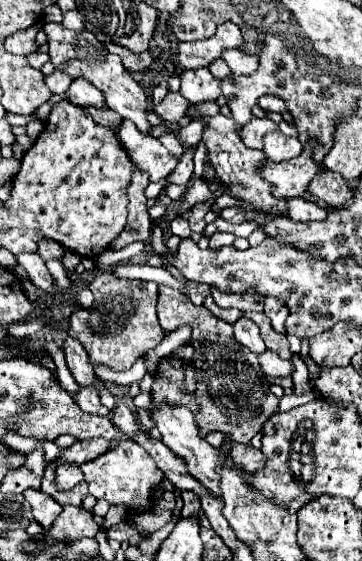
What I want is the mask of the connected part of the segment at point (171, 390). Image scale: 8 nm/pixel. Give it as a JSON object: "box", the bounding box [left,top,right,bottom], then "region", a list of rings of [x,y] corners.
{"box":[151,286,279,442],"region":[[[159,286],[159,302],[157,302],[157,316],[159,324],[165,334],[171,334],[173,330],[181,326],[191,326],[193,334],[189,338],[189,346],[195,348],[191,366],[197,370],[197,394],[187,396],[183,392],[183,378],[173,376],[161,376],[155,378],[155,384],[151,388],[153,402],[169,402],[187,406],[201,428],[201,436],[219,430],[233,438],[235,442],[251,442],[251,438],[263,428],[263,424],[277,412],[279,398],[269,392],[269,382],[261,370],[261,364],[257,360],[257,354],[249,352],[243,344],[237,344],[233,336],[233,326],[215,318],[211,312],[199,308],[199,312],[187,312],[189,318],[185,320],[185,296],[173,288]]]}

